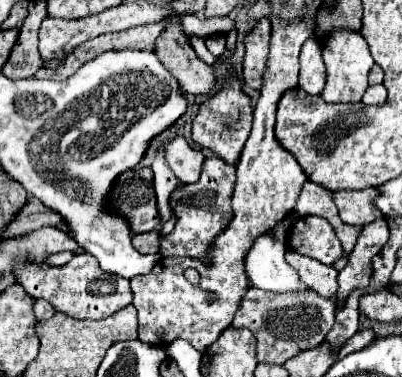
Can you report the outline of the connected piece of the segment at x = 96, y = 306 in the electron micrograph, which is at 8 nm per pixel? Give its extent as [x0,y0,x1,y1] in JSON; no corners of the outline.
[17,253,133,319]

